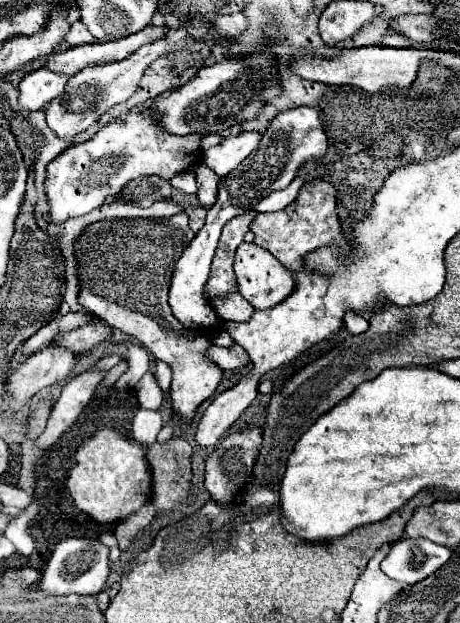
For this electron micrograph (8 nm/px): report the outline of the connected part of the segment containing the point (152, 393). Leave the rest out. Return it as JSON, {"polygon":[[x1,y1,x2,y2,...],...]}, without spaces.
{"polygon":[[146,373,138,383,136,383,136,393,138,393,138,403,142,409,160,409,162,405,162,389,158,387,156,379,152,373]]}

